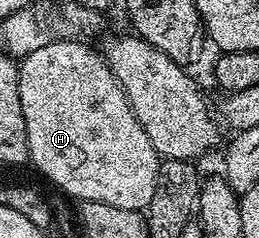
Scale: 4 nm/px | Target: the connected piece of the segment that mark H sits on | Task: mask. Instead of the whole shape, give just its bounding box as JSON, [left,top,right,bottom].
[18,40,161,210]

